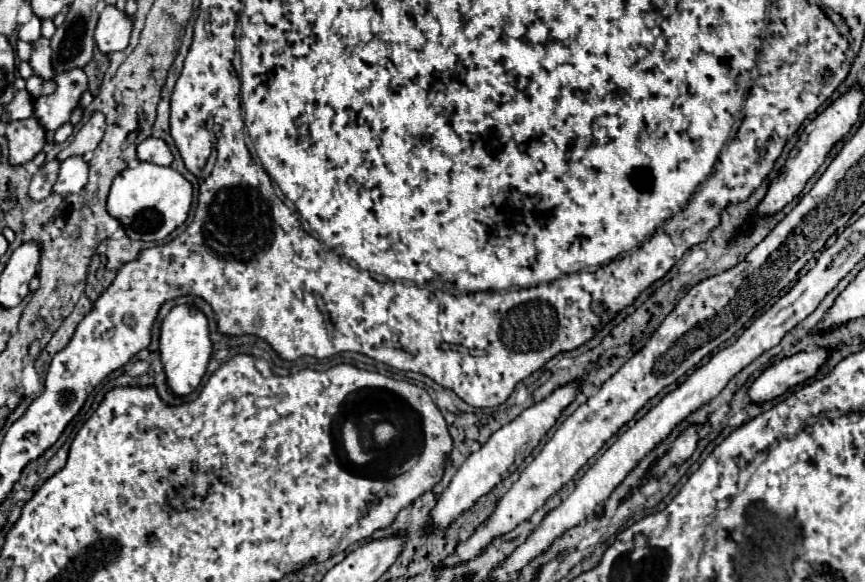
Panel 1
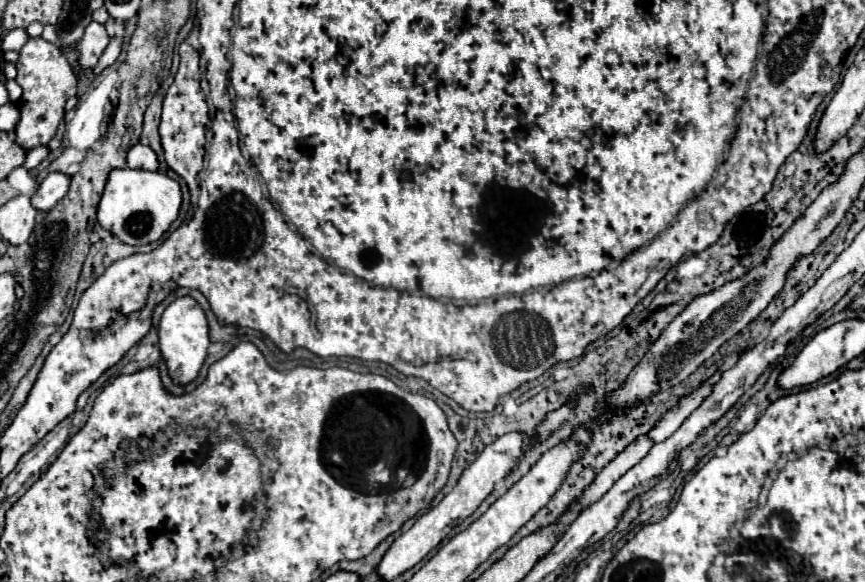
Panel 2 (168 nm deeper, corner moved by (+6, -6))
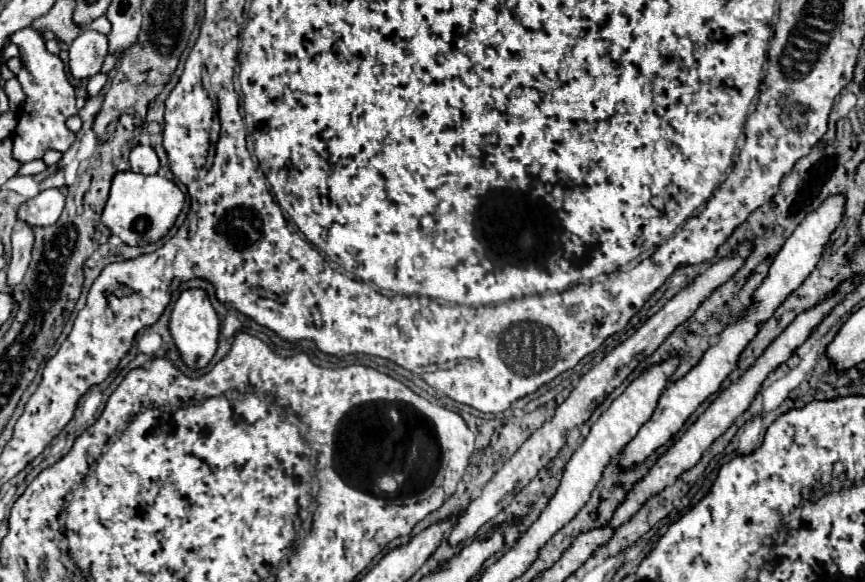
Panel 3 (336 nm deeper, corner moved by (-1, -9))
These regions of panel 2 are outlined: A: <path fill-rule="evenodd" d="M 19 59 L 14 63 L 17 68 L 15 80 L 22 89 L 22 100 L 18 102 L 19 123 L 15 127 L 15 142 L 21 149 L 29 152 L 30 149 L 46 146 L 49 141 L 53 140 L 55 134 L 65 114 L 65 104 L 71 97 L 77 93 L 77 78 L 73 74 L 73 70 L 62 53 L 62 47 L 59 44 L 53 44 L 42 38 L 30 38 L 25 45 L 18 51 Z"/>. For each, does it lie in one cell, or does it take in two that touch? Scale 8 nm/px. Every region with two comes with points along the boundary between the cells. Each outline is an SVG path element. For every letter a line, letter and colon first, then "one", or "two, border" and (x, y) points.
A: one

